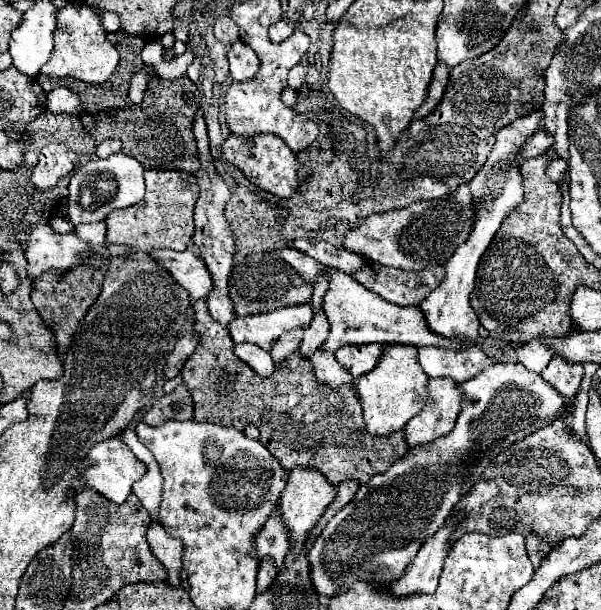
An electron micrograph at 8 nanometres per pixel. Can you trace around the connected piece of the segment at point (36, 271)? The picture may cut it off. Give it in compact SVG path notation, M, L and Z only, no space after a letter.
M36 225L36 227L30 227L28 231L20 231L16 233L16 241L20 243L20 249L24 251L24 257L28 261L26 265L26 271L28 271L28 281L34 283L44 271L60 271L60 273L68 273L72 271L74 267L86 263L84 255L90 251L90 245L84 243L82 239L78 239L78 235L72 231L72 233L56 233L50 225Z

